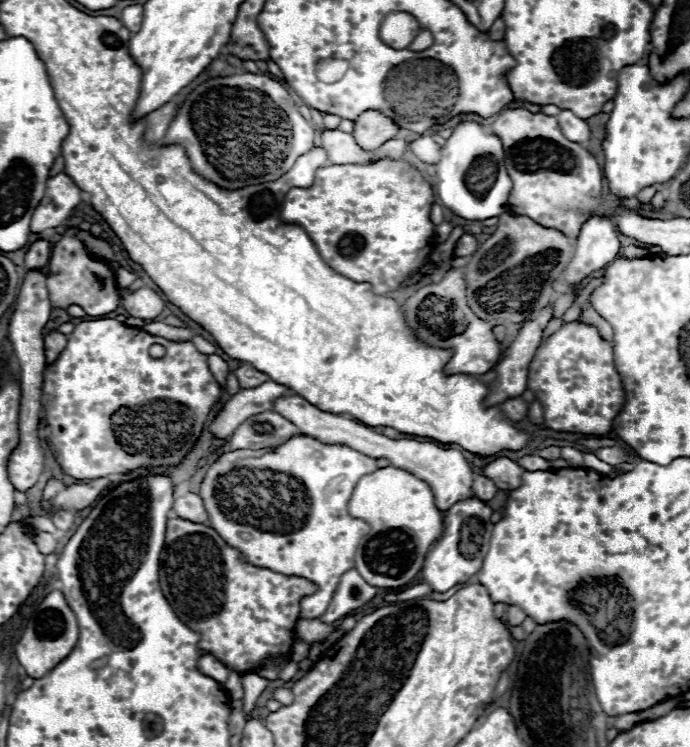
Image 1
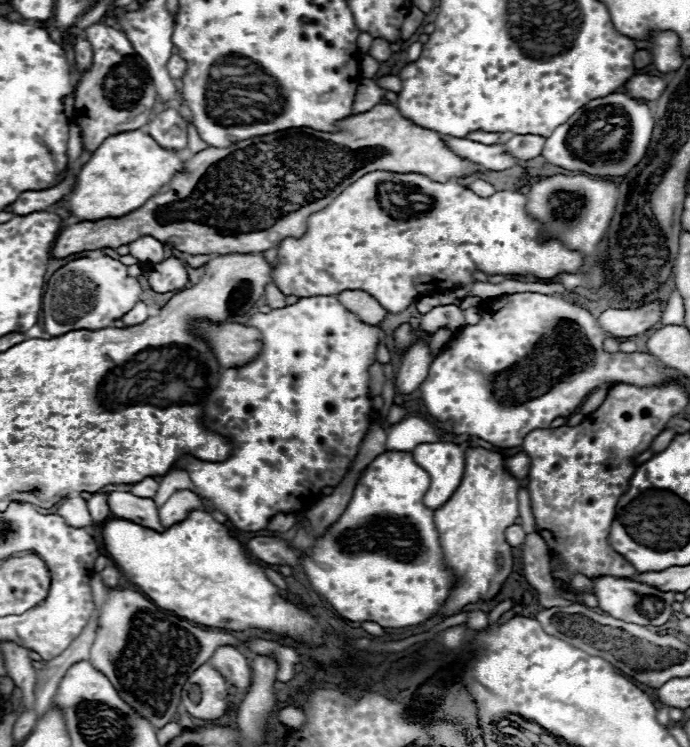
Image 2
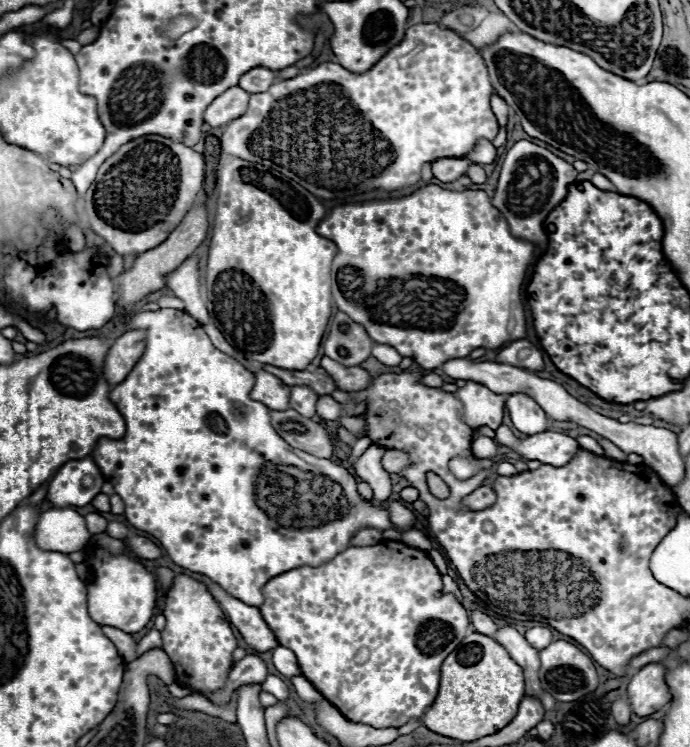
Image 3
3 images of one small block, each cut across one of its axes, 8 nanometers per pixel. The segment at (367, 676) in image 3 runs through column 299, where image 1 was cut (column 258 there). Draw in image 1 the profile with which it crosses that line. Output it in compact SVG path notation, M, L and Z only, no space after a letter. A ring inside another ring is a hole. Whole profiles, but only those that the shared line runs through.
M170 518L166 526L166 542L160 554L160 588L178 618L202 634L198 642L200 650L216 656L222 664L232 666L240 674L246 670L254 672L266 654L280 656L290 652L294 626L300 612L300 598L316 590L316 586L304 578L284 576L240 560L238 550L228 546L214 528L182 518Z

